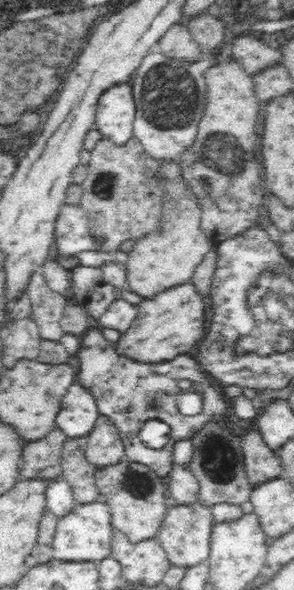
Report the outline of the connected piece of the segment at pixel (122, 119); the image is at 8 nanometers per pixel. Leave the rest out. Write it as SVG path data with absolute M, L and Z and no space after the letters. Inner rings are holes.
M130 82L114 85L100 97L95 127L106 140L125 146L134 138L136 111Z

